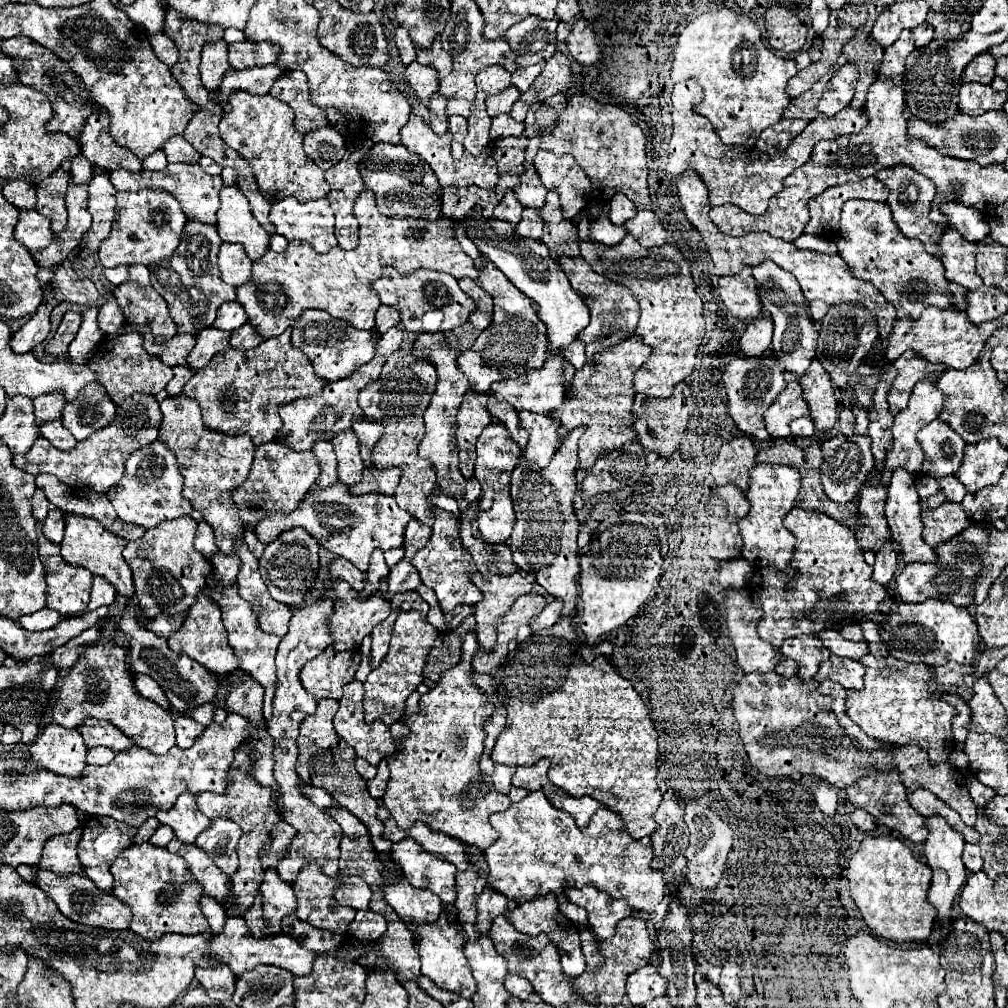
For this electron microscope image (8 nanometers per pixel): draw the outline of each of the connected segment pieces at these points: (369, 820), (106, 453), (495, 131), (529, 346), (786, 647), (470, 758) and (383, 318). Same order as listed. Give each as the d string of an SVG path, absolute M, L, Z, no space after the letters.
M322 699L318 705L316 715L310 715L302 721L300 725L300 735L298 735L298 761L296 761L296 773L298 777L314 787L326 789L332 799L338 801L340 807L348 809L352 815L356 815L370 831L372 845L378 853L390 853L390 841L384 839L384 823L376 819L376 799L370 797L366 789L366 781L358 775L354 769L354 757L356 753L344 739L340 739L332 727L334 713L338 711L339 703L333 699Z
M134 393L116 407L116 419L108 427L104 427L104 431L96 431L92 437L78 441L76 447L68 451L60 451L52 447L48 439L38 437L28 453L14 455L14 465L30 475L40 475L40 473L56 475L72 491L92 489L96 493L106 493L108 487L116 485L122 479L124 461L128 459L128 455L152 443L158 437L160 423L162 423L162 413L154 395Z
M494 117L492 119L492 129L490 129L490 139L504 139L504 137L518 137L524 131L524 123L516 123L512 117Z
M484 259L478 283L494 299L494 321L478 335L472 349L480 351L482 361L490 367L496 367L504 379L518 379L530 369L540 369L548 357L548 337L544 323L532 307L532 301L522 291L518 291L488 259Z
M798 635L786 639L780 645L780 653L800 663L798 677L802 681L812 679L812 675L818 671L818 665L830 657L830 651L822 645L822 641L816 635Z
M468 633L466 641L462 643L462 661L456 667L448 669L434 689L420 697L418 713L412 713L404 719L410 733L398 741L394 740L396 750L388 757L390 777L382 803L396 819L402 831L408 831L416 821L422 821L430 827L430 831L444 833L448 837L460 839L480 849L488 849L496 841L496 829L490 825L488 819L492 813L508 809L512 801L508 799L508 795L498 793L492 785L491 778L483 774L478 767L484 751L482 743L486 737L484 723L492 713L492 705L488 703L488 697L472 681L472 657L476 649L476 633Z
M382 305L376 313L376 329L380 333L386 333L390 327L396 327L400 323L400 313L394 307Z

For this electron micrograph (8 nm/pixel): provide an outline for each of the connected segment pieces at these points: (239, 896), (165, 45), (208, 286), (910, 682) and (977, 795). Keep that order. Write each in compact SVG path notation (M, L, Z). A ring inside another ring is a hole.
M240 747L236 751L236 759L234 759L234 765L232 765L232 783L228 783L228 791L224 795L216 795L216 793L198 793L196 795L198 809L208 819L228 817L242 827L242 839L238 841L240 867L236 871L236 875L230 877L230 891L232 891L232 899L236 899L236 915L240 915L240 917L244 917L244 913L252 907L254 895L256 895L256 891L258 891L258 887L264 879L264 869L260 865L260 849L268 847L270 831L280 821L276 811L270 807L272 791L268 787L258 785L250 777L248 765L252 765L252 757L248 755L248 747Z
M164 33L150 35L150 47L156 53L156 57L162 63L166 63L168 67L172 67L178 61L178 49L176 49L176 45Z
M188 219L176 255L172 255L172 259L166 259L164 263L150 267L152 287L166 299L178 333L198 333L204 327L210 327L216 319L218 307L226 301L236 301L236 289L224 283L218 273L216 255L220 245L222 239L214 225L200 223L198 219Z
M870 653L858 661L866 667L864 689L846 695L846 715L872 739L894 745L914 743L926 749L934 763L946 761L950 751L954 751L952 719L958 711L938 697L958 695L970 701L974 695L972 687L930 687L932 667L924 663L902 663L894 657L874 657Z
M970 779L970 783L968 783L968 792L978 808L984 808L986 803L996 795L994 789L982 785L978 779Z

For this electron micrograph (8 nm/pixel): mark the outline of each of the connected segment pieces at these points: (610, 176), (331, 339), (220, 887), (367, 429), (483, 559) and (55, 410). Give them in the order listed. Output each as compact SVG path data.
M572 95L568 99L568 107L558 119L558 125L552 133L530 139L526 155L536 155L538 149L548 149L556 155L570 153L578 165L584 169L588 179L592 181L594 201L598 205L608 205L616 191L624 193L630 201L634 201L638 213L634 219L624 223L628 233L638 239L642 247L666 245L668 231L660 223L660 219L652 211L650 185L648 185L648 155L646 155L646 137L642 129L616 105L604 105L586 95Z
M312 309L312 311L304 311L304 315L300 315L300 319L296 319L296 323L292 323L292 345L298 347L314 365L316 369L316 375L326 379L326 381L338 381L338 379L344 379L348 375L352 375L358 367L362 367L364 363L368 363L374 355L374 347L378 343L380 337L374 337L372 331L360 331L356 327L352 327L350 323L346 321L340 321L324 311L318 311L318 309Z
M172 839L166 845L168 851L184 857L190 865L190 871L194 875L194 879L204 887L204 893L210 897L216 897L228 911L228 915L232 915L234 905L226 903L230 891L228 891L228 875L224 875L214 863L212 859L208 859L208 855L204 851L200 851L200 847L196 847L194 843L182 843L180 839Z
M358 419L352 425L352 429L354 429L354 433L358 435L358 441L360 441L360 455L362 455L364 461L368 461L376 441L380 439L380 435L384 431L384 427L380 427L380 423L370 421L370 419Z
M482 495L478 497L478 501L476 501L476 503L464 503L464 499L460 499L460 501L458 501L461 513L460 539L462 541L462 545L472 553L472 559L474 559L474 563L476 563L478 571L480 571L486 579L496 577L496 575L510 575L512 571L518 571L518 567L516 567L516 565L514 565L514 561L512 561L512 551L510 551L510 547L508 547L508 545L492 545L492 543L486 543L486 541L480 537L480 533L478 533L476 519L468 517L465 512L466 507L472 507L472 511L480 511L480 499L482 499Z
M48 393L48 395L36 397L36 399L34 399L36 423L60 419L64 405L66 405L66 399L64 399L64 395L60 395L60 393Z

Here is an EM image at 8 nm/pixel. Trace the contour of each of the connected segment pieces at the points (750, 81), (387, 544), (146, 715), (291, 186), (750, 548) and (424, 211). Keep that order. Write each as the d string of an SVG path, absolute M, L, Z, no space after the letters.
M726 7L708 11L708 23L686 25L678 37L670 67L672 79L696 79L702 85L704 99L694 111L712 123L726 145L754 145L766 127L780 121L784 107L790 103L784 89L796 73L794 61L780 59L766 49L755 21Z
M336 483L328 489L310 489L308 495L298 503L298 507L292 513L288 515L274 513L268 519L260 521L256 527L256 535L258 541L272 543L282 531L304 527L324 549L352 561L356 569L366 571L374 549L388 551L404 545L404 529L410 519L412 515L400 509L396 499L390 495L368 493L368 495L352 497L348 493L348 487L344 487L344 483Z
M106 621L100 629L100 639L80 653L80 659L68 669L62 687L58 689L58 701L54 705L52 719L68 729L76 729L84 719L96 717L114 723L124 735L128 735L134 745L148 749L150 753L164 755L170 747L174 747L174 719L168 711L164 711L154 701L142 697L134 689L132 677L126 673L126 655L114 641L116 623Z
M234 91L224 103L224 117L220 121L222 141L248 159L262 195L268 201L280 201L284 197L296 197L300 203L326 197L330 187L324 179L324 171L316 167L302 149L302 135L294 129L294 113L288 103L272 95L250 95L246 91Z
M756 463L750 471L748 485L746 497L750 501L750 513L738 521L740 535L744 539L742 557L756 569L768 565L784 569L794 557L794 535L782 525L782 519L794 507L794 499L800 491L800 473L790 465Z
M376 143L370 151L370 161L360 163L360 175L364 185L370 187L376 195L376 205L382 215L394 219L438 219L442 205L442 189L434 171L420 159L420 155L410 153L404 145Z

